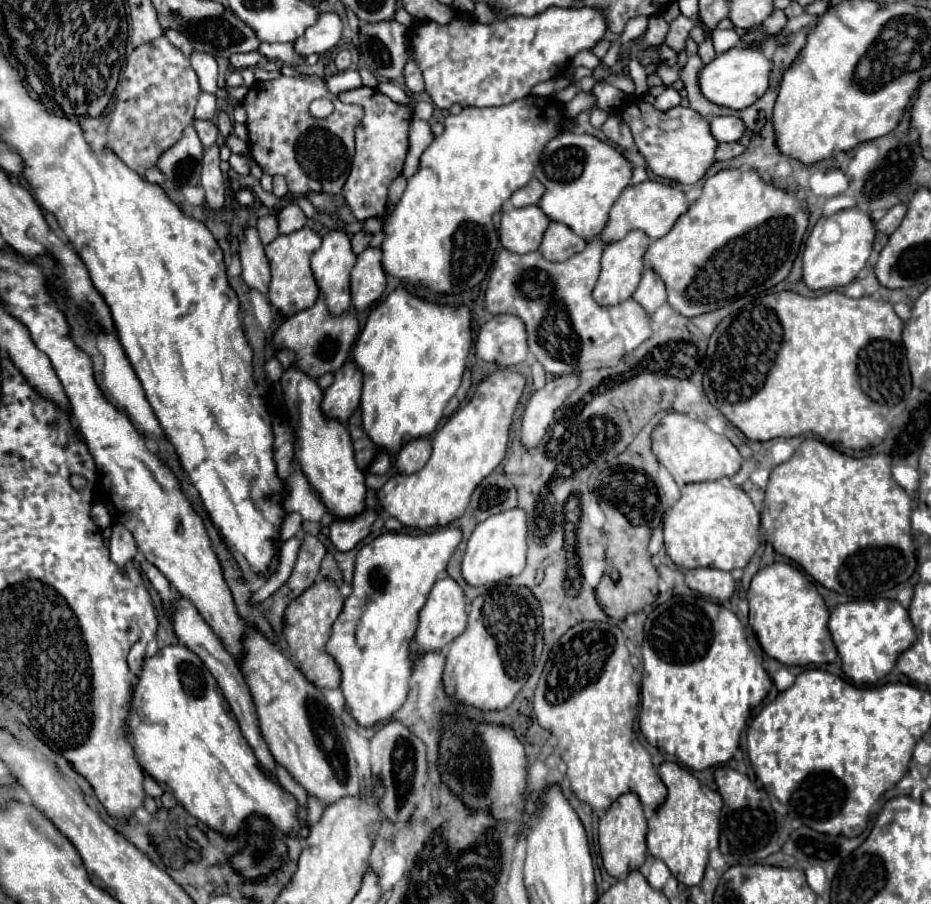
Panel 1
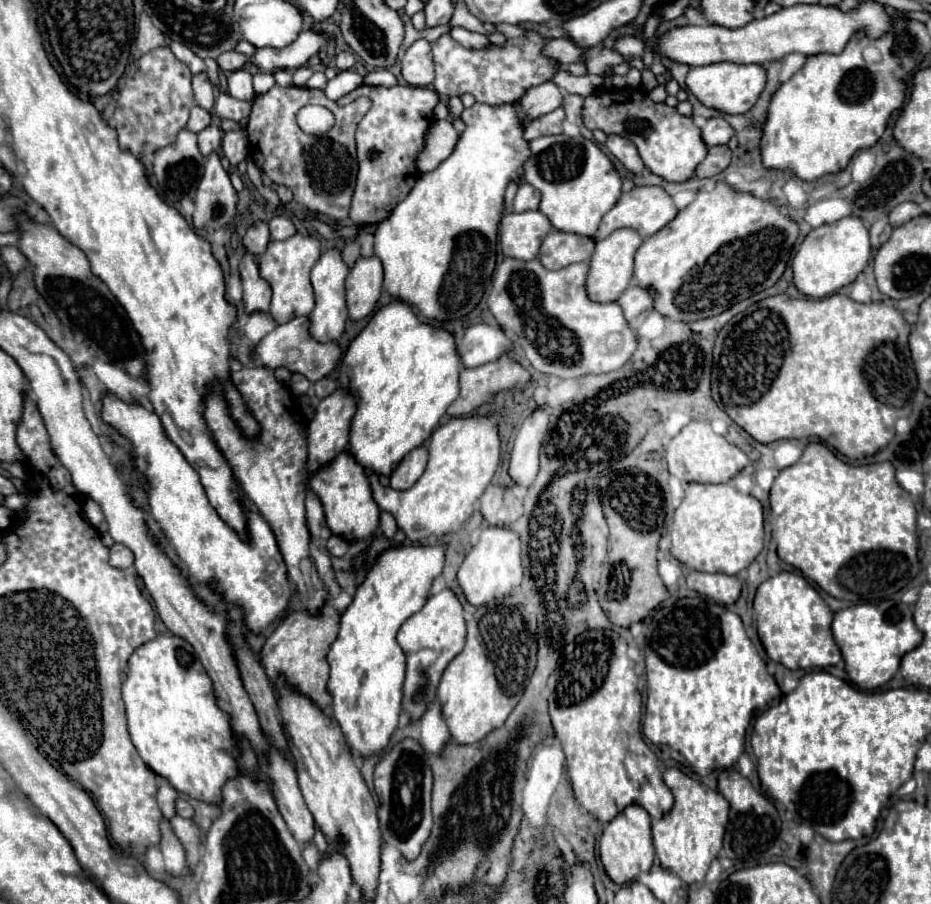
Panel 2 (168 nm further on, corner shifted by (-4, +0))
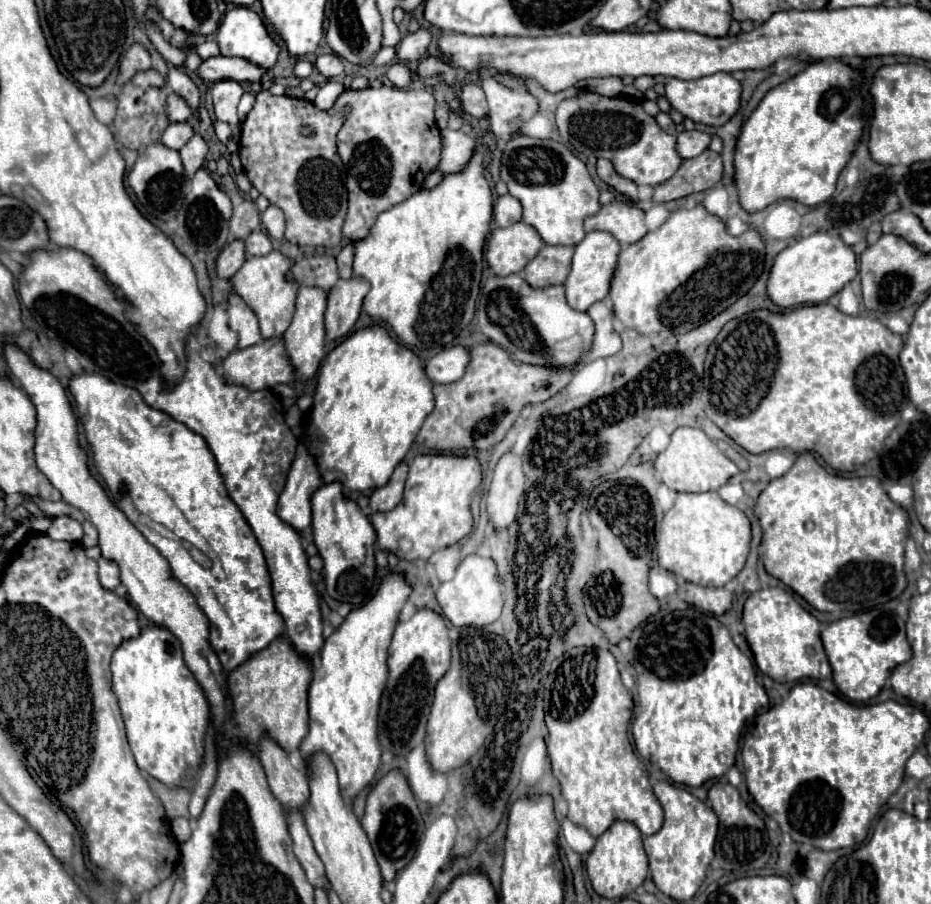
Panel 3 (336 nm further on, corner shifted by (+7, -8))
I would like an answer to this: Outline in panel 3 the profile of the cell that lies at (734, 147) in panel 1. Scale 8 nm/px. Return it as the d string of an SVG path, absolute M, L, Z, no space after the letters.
M706 149L702 155L682 161L680 169L668 181L656 185L652 199L656 203L682 199L690 193L700 193L714 187L720 179L722 179L722 159L718 153Z

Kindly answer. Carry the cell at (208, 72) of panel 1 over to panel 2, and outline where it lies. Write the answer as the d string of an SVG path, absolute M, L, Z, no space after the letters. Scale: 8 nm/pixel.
M197 73L193 77L193 93L195 93L195 103L207 111L213 109L213 103L215 103L215 97L213 97L213 85L207 77L207 73Z

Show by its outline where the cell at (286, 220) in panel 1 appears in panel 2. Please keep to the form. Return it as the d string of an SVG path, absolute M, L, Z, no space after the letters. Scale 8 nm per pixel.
M279 215L279 217L273 217L269 221L269 229L271 229L271 239L289 239L291 235L295 235L295 225L291 219L287 219L285 215Z

